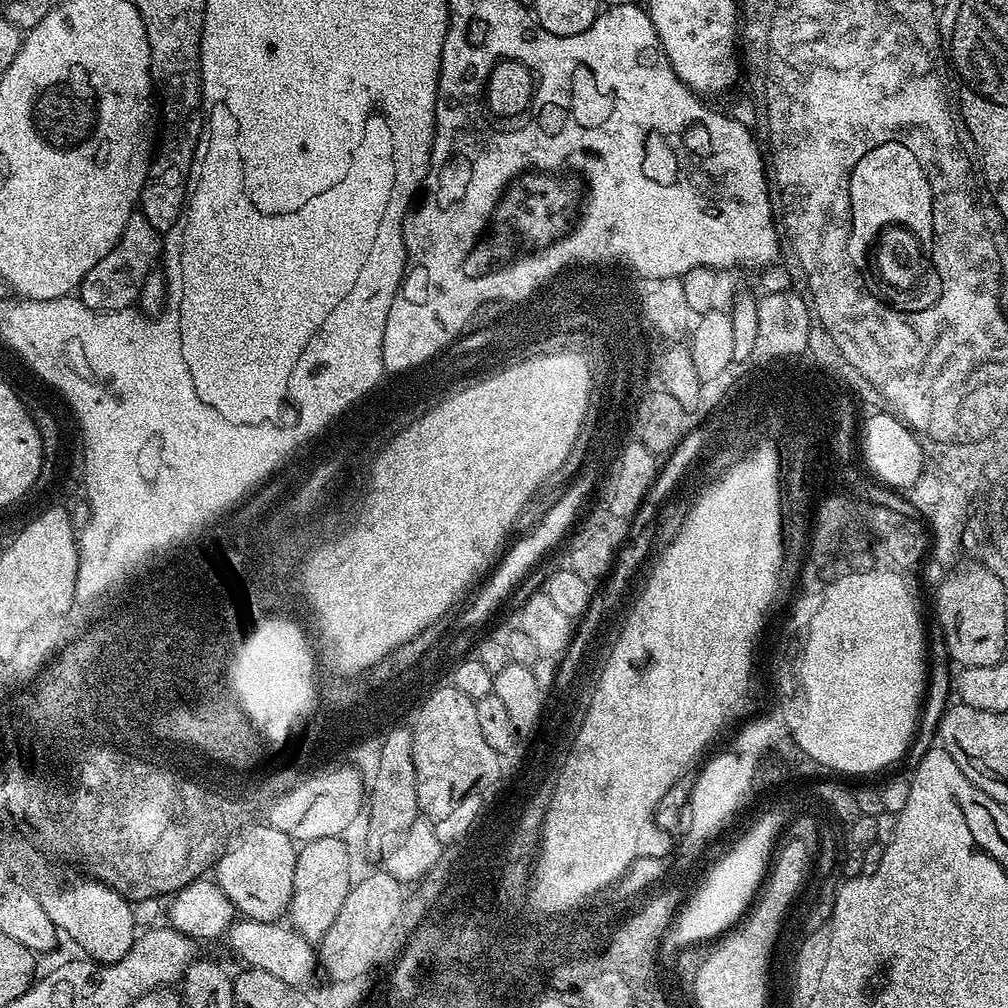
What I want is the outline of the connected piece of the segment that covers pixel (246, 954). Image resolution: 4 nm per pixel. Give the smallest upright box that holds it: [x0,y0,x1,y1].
[226,918,318,986]

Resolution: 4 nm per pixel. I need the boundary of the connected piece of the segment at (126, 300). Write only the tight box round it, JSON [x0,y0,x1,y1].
[80,212,162,312]

